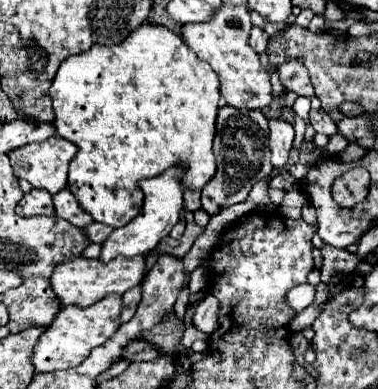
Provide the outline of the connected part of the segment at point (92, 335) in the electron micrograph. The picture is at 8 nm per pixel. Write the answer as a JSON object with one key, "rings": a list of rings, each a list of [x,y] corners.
{"rings":[[[105,295],[91,307],[61,307],[55,315],[55,321],[47,327],[47,331],[39,337],[33,349],[33,367],[37,373],[51,373],[59,369],[77,367],[89,357],[93,347],[103,345],[117,329],[119,329],[119,315],[121,315],[121,297],[119,295]]]}

